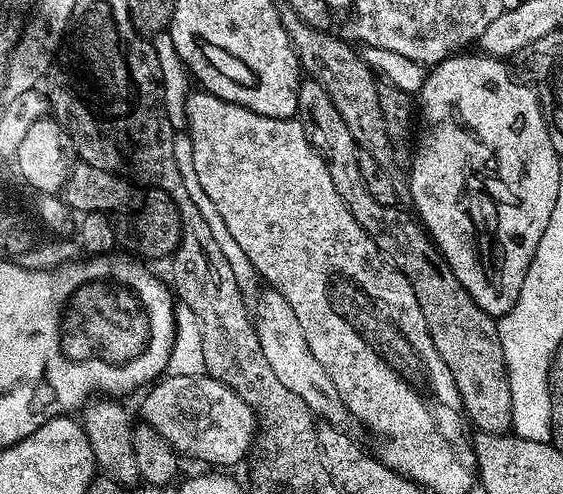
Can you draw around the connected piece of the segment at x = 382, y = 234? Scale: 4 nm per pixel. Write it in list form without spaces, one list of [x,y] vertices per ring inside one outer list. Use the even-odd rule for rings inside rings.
[[[299,81],[296,117],[308,140],[324,160],[328,176],[332,176],[332,184],[336,184],[336,192],[340,192],[340,200],[344,200],[348,212],[356,216],[356,224],[368,232],[394,269],[406,277],[408,284],[412,284],[412,292],[416,292],[416,304],[420,304],[420,312],[424,312],[424,324],[428,324],[432,344],[436,344],[440,360],[448,364],[448,372],[452,372],[452,380],[456,380],[460,406],[469,425],[471,422],[475,431],[485,435],[507,433],[512,427],[512,388],[497,321],[484,313],[472,296],[468,296],[464,284],[456,280],[452,268],[442,259],[417,217],[409,213],[406,215],[398,206],[381,206],[372,192],[368,192],[364,176],[360,176],[360,143],[354,139],[357,138],[355,131],[348,128],[344,116],[321,81]]]

